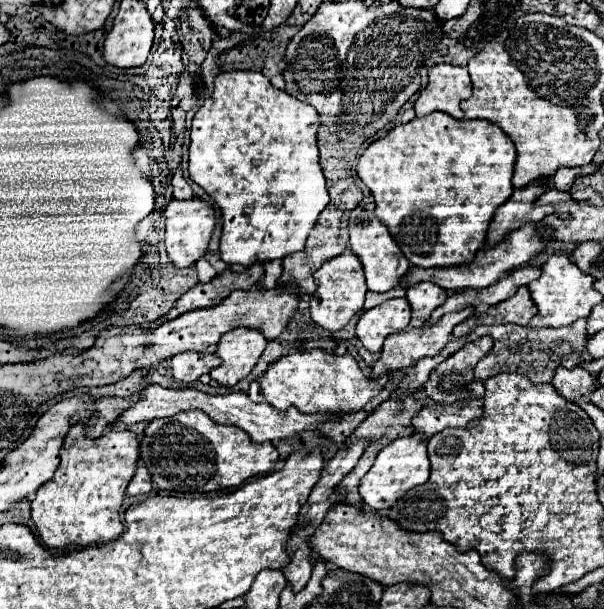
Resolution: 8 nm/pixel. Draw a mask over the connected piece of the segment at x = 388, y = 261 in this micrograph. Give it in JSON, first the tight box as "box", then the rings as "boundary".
{"box":[350,204,410,292],"boundary":[[[360,204],[350,212],[350,248],[354,254],[358,254],[364,266],[366,284],[370,292],[388,292],[396,282],[400,282],[400,278],[410,268],[410,262],[390,236],[388,228],[376,218],[374,204]]]}

